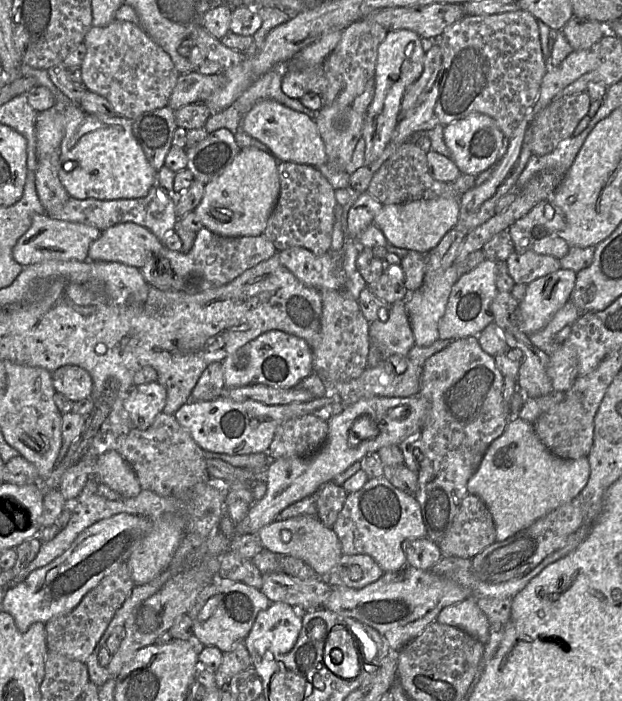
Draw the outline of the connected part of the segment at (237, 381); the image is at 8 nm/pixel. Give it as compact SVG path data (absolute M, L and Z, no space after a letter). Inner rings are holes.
M279 330L268 331L223 360L226 387L243 387L262 384L274 388L296 387L313 373L312 351L302 338Z

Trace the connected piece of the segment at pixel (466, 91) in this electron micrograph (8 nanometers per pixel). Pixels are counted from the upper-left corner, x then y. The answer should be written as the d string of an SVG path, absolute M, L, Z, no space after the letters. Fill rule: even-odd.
M523 10L465 16L447 27L439 37L433 39L435 40L442 51L440 71L421 101L406 117L397 122L391 142L400 146L419 131L430 130L438 124L446 126L471 113L482 113L492 117L504 136L510 140L515 129L536 102L541 82L547 73L536 18Z

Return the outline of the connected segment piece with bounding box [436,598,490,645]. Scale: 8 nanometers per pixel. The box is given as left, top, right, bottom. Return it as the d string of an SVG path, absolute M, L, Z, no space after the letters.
M474 598L443 608L436 621L464 631L483 645L489 640L490 626L488 619Z

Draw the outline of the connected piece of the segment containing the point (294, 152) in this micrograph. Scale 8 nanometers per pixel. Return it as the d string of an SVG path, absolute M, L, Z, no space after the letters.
M262 100L255 104L244 118L243 129L248 135L265 144L278 161L308 164L313 167L327 164L324 143L315 121L279 102Z

